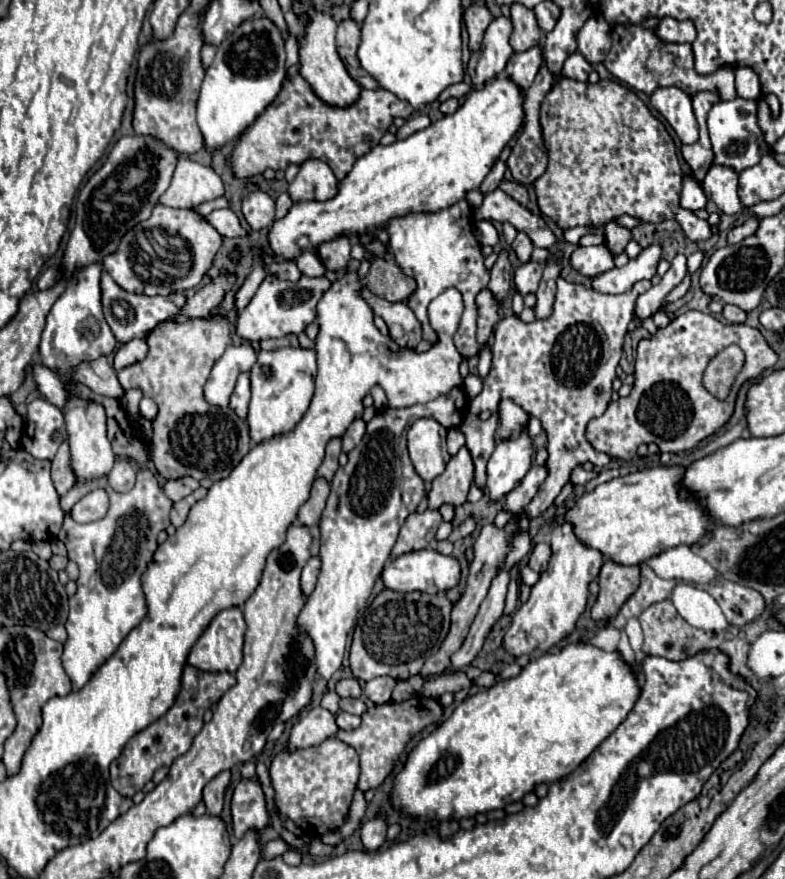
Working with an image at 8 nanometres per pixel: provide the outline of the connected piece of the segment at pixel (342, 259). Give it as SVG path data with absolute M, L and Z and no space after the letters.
M340 236L332 242L322 244L318 248L318 256L320 256L322 264L326 266L326 270L336 272L336 270L346 268L348 262L350 262L350 242L348 242L348 238Z

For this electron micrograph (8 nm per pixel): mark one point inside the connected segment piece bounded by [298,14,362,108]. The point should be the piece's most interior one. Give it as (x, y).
(322, 69)

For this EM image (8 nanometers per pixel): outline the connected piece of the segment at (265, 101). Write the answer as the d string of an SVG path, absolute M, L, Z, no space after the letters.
M266 16L244 20L228 34L216 50L216 58L206 70L198 98L198 126L208 152L218 152L224 144L236 140L282 90L286 76L284 40Z

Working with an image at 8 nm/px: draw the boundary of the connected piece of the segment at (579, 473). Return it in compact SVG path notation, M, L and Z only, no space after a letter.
M578 466L578 468L574 468L574 472L572 472L572 482L574 484L586 484L588 480L592 480L592 478L596 478L598 476L598 472L596 470L592 470L592 472L586 472L582 466Z

